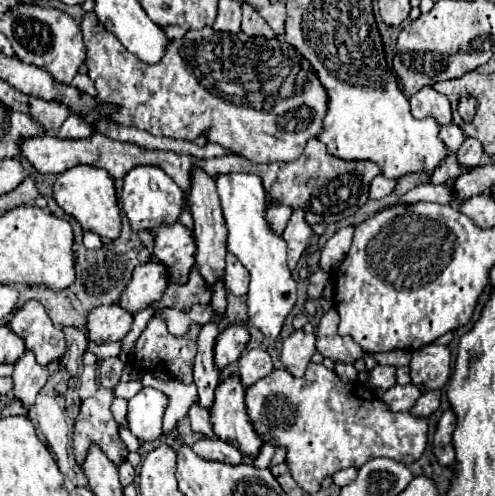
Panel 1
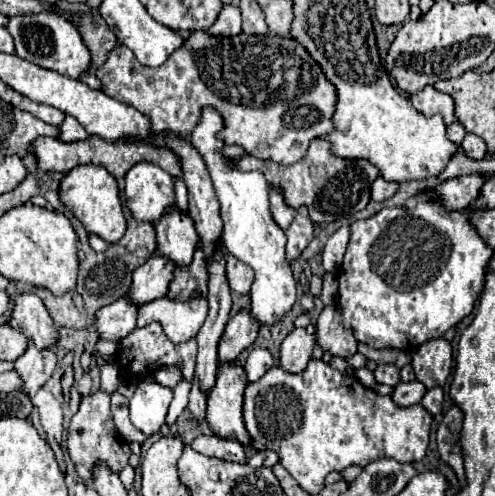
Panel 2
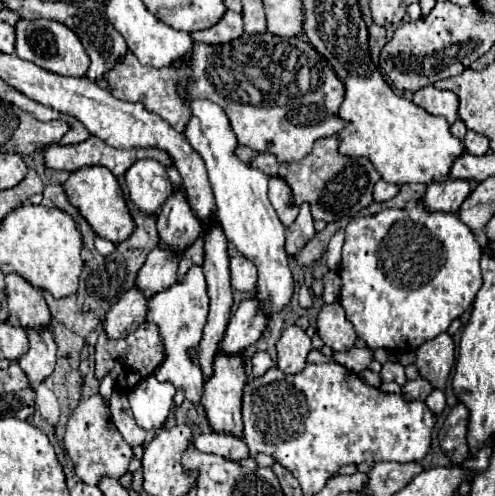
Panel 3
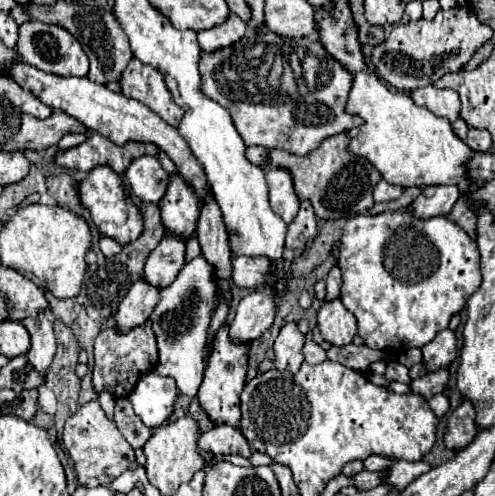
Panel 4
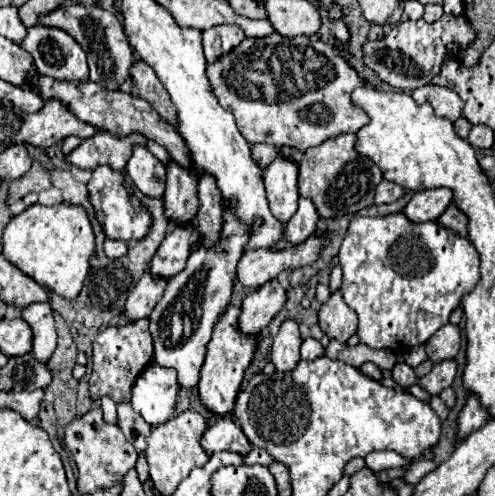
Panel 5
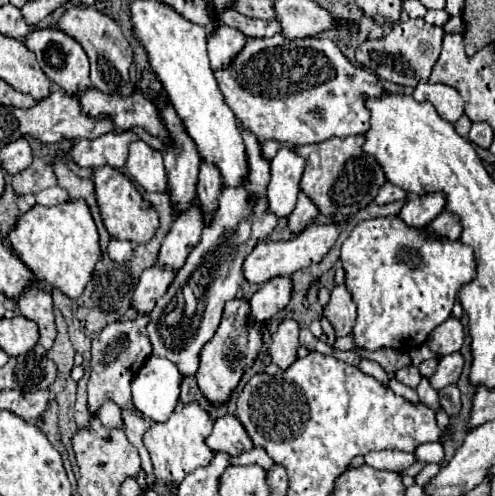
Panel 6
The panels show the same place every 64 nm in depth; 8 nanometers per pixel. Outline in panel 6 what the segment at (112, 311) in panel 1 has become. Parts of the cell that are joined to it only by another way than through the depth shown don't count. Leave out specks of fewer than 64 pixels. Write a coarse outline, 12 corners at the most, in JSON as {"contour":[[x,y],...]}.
{"contour":[[152,266],[144,270],[132,296],[136,312],[150,314],[176,272]]}

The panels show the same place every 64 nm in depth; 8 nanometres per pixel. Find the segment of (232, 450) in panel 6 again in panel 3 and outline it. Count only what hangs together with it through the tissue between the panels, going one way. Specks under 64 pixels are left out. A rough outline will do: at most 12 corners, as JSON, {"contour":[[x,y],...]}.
{"contour":[[218,432],[200,434],[192,446],[228,460],[248,458],[242,438]]}

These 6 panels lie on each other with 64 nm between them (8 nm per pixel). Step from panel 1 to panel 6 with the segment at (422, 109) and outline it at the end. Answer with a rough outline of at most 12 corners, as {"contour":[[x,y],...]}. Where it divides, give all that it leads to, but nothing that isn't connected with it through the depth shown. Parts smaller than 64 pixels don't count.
{"contour":[[418,84],[412,96],[430,102],[448,122],[464,114],[464,100],[452,86]]}

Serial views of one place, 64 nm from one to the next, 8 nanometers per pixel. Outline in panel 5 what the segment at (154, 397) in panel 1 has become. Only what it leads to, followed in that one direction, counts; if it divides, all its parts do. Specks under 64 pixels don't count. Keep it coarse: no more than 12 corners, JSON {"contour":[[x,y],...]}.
{"contour":[[152,362],[132,388],[132,408],[164,424],[176,406],[176,372]]}

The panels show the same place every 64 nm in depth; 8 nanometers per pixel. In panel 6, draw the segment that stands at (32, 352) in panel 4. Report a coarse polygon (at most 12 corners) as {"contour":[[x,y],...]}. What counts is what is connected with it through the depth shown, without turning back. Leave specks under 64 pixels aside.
{"contour":[[30,288],[18,300],[22,316],[38,324],[38,346],[56,338],[50,292]]}

